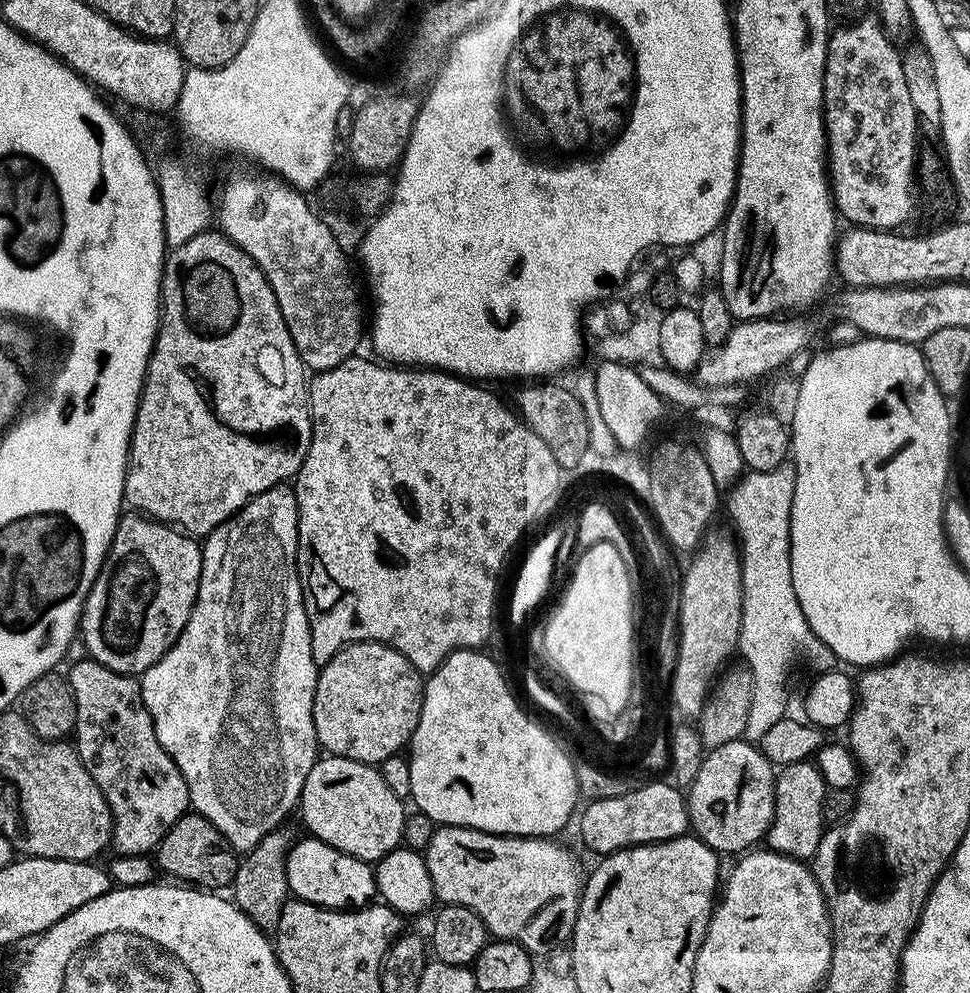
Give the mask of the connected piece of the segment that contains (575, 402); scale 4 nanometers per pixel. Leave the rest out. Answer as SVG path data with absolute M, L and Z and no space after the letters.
M532 382L519 388L514 406L520 418L542 438L563 471L577 471L579 459L589 449L589 428L578 398L558 382Z

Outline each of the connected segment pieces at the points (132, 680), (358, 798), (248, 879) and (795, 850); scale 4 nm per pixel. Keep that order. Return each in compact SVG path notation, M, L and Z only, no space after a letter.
M83 658L73 666L69 672L66 672L66 679L72 688L74 694L74 702L76 703L76 727L74 729L74 747L76 753L80 756L81 762L86 766L86 770L90 770L90 778L94 778L94 782L98 782L98 786L102 790L102 794L106 798L106 802L112 811L112 844L115 851L122 856L143 856L151 853L157 847L166 833L174 826L183 814L189 811L188 787L182 778L182 774L178 770L178 766L170 758L170 754L166 754L166 750L158 742L158 734L154 730L154 722L150 718L150 714L146 710L146 706L142 702L142 694L140 693L140 681L134 676L123 676L121 672L110 670L106 666L102 666L97 660L91 658Z
M324 754L317 759L316 765L306 774L306 782L302 786L298 816L304 819L304 824L309 828L315 839L334 846L334 850L342 850L359 860L375 862L401 847L404 839L404 812L405 801L394 794L386 786L379 767L363 764L350 758L342 758L331 754Z
M286 826L268 832L249 851L239 863L232 883L233 903L265 933L273 933L281 918L281 911L290 898L288 879L286 878L286 858L295 843L296 836Z
M815 763L783 765L776 777L776 805L766 835L767 847L801 862L811 861L812 855L818 850L818 842L826 831L825 795L826 785Z

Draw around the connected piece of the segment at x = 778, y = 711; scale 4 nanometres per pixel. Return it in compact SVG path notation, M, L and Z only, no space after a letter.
M791 462L779 464L774 470L748 470L730 488L727 489L728 512L740 531L739 543L742 545L742 586L744 587L744 605L740 623L739 655L753 671L753 702L750 706L749 721L746 722L744 736L749 741L759 742L762 734L774 726L786 715L784 708L788 704L788 671L803 650L812 659L817 673L827 672L837 667L836 655L813 634L802 614L802 606L794 594L792 585L792 505L796 489L796 465Z

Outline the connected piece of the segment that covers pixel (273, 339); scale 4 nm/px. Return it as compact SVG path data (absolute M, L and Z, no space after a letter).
M202 231L190 238L190 242L182 242L182 246L167 253L164 277L160 283L160 298L160 329L156 331L156 344L148 359L144 389L140 392L136 421L132 427L132 441L128 447L124 503L141 516L150 516L161 524L170 524L187 532L189 536L203 538L219 524L235 516L258 494L270 490L276 484L291 481L300 471L312 441L312 409L308 406L309 381L306 379L304 363L298 358L298 350L290 338L290 330L282 318L278 298L274 298L274 290L264 276L264 271L254 262L254 258L250 258L250 254L230 242L230 238L223 232Z

